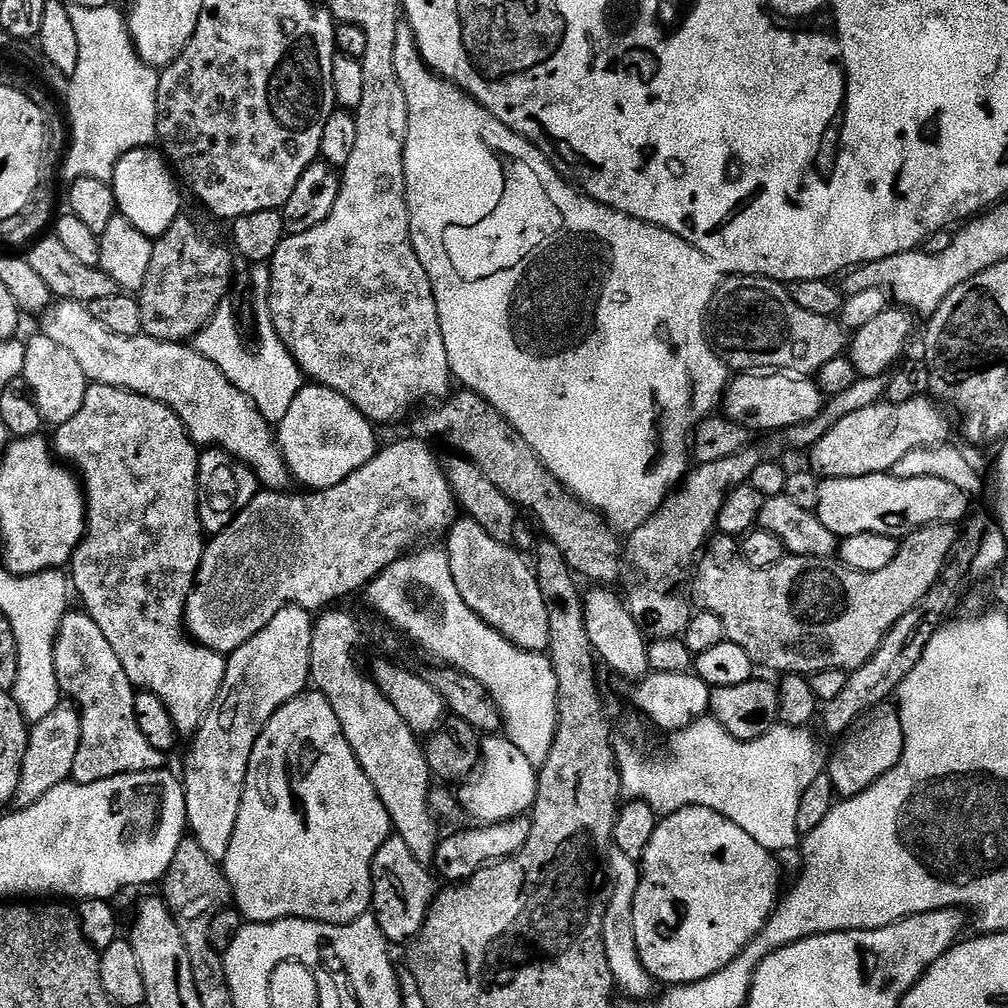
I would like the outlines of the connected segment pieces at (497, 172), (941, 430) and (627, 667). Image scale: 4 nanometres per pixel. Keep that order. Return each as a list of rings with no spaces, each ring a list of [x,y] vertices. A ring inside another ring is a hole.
[[[401,22],[401,24],[398,25],[398,38],[394,38],[394,70],[398,70],[398,82],[402,82],[402,90],[406,93],[406,106],[408,107],[408,133],[406,134],[406,146],[404,147],[404,177],[406,178],[408,217],[410,218],[412,245],[418,254],[418,262],[422,262],[422,270],[426,270],[426,274],[432,283],[434,298],[438,306],[438,318],[442,326],[442,338],[446,342],[446,354],[450,358],[450,367],[452,367],[453,377],[455,377],[459,383],[461,380],[461,382],[464,383],[461,385],[463,385],[467,391],[476,392],[478,395],[483,396],[486,402],[490,402],[497,408],[498,411],[514,425],[518,430],[518,434],[522,434],[522,438],[526,438],[526,442],[535,450],[540,461],[550,470],[550,474],[554,474],[554,478],[559,484],[564,485],[565,489],[567,489],[571,495],[575,496],[581,504],[586,504],[589,508],[593,508],[595,512],[600,513],[617,533],[632,533],[635,528],[645,524],[647,520],[664,505],[664,500],[667,496],[671,496],[677,485],[688,475],[690,471],[690,437],[695,433],[696,425],[699,424],[700,421],[707,420],[709,416],[717,411],[718,405],[724,398],[724,389],[728,387],[730,369],[728,365],[712,351],[712,346],[708,342],[708,333],[706,331],[708,307],[722,279],[720,269],[717,268],[714,262],[710,262],[710,258],[706,258],[706,254],[702,254],[690,242],[686,242],[682,238],[670,234],[665,228],[647,224],[638,218],[627,216],[613,208],[607,208],[605,204],[600,204],[597,200],[590,199],[590,197],[584,195],[579,188],[569,184],[567,180],[563,180],[558,174],[556,167],[551,164],[526,137],[519,136],[516,132],[512,132],[510,126],[498,122],[498,118],[494,118],[494,114],[487,112],[474,97],[467,96],[458,85],[450,83],[448,80],[445,80],[443,76],[436,75],[436,73],[428,67],[428,63],[420,56],[412,28],[407,22]]]
[[[919,396],[914,402],[881,402],[866,406],[866,410],[846,414],[846,418],[826,430],[826,434],[822,434],[822,438],[810,450],[811,471],[830,480],[891,473],[892,468],[902,462],[906,454],[910,454],[910,450],[936,448],[949,443],[952,420],[943,410],[935,399]]]
[[[604,586],[593,587],[593,592],[585,591],[584,597],[584,621],[586,622],[586,634],[592,643],[592,651],[598,657],[599,663],[604,664],[612,672],[625,676],[631,682],[644,680],[649,674],[648,645],[645,633],[634,622],[628,610],[628,605],[620,600]]]

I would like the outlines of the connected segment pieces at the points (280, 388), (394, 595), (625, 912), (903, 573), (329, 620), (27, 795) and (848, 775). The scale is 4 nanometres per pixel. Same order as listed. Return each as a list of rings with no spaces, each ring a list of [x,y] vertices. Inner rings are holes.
[[[257,264],[251,271],[252,308],[256,311],[256,348],[251,348],[244,341],[244,336],[240,333],[240,320],[236,317],[236,308],[231,302],[220,304],[218,310],[214,310],[214,318],[210,318],[208,325],[198,333],[194,347],[197,352],[210,358],[210,362],[214,362],[214,366],[218,366],[218,370],[222,370],[222,374],[226,374],[226,378],[230,378],[230,382],[234,382],[234,386],[242,390],[242,394],[249,396],[269,424],[276,426],[282,418],[286,418],[290,402],[294,402],[301,388],[305,387],[306,377],[272,325],[268,305],[271,267],[268,264]]]
[[[443,547],[428,548],[425,552],[416,552],[420,550],[412,550],[407,554],[401,555],[399,561],[390,565],[386,570],[382,570],[377,576],[374,577],[371,584],[366,589],[366,595],[368,595],[368,604],[381,616],[385,625],[391,626],[397,633],[403,634],[407,630],[410,635],[416,639],[416,644],[425,652],[428,656],[433,656],[433,661],[439,662],[444,666],[451,666],[456,669],[457,672],[465,672],[470,678],[477,680],[486,688],[488,693],[494,698],[494,702],[500,707],[500,714],[502,717],[502,728],[506,733],[510,742],[514,742],[514,746],[518,746],[518,750],[522,750],[522,754],[526,754],[526,758],[530,758],[530,762],[534,765],[542,765],[546,762],[546,758],[550,754],[552,749],[552,743],[556,737],[556,695],[558,694],[558,682],[556,681],[556,675],[552,669],[552,662],[548,659],[547,655],[539,652],[527,652],[525,649],[520,649],[518,646],[512,644],[503,634],[498,630],[492,629],[490,625],[482,620],[478,614],[472,612],[466,602],[462,600],[462,596],[458,594],[458,588],[454,584],[451,578],[450,562],[448,561],[448,553]]]
[[[619,862],[610,868],[610,895],[606,906],[606,918],[602,918],[602,942],[604,957],[612,971],[615,987],[636,1000],[644,1000],[652,992],[654,981],[638,958],[638,942],[634,938],[634,898],[640,885],[640,864]]]
[[[927,524],[924,528],[914,529],[913,532],[909,532],[900,540],[900,549],[894,554],[894,560],[883,570],[874,570],[873,572],[855,572],[843,566],[824,568],[825,561],[823,559],[791,554],[785,555],[782,562],[769,568],[755,568],[746,563],[745,560],[740,559],[738,544],[733,537],[717,535],[707,545],[706,551],[699,557],[698,563],[691,573],[692,596],[690,595],[690,600],[699,611],[718,614],[718,618],[722,618],[725,637],[733,640],[738,646],[742,646],[742,650],[746,650],[746,654],[750,654],[753,665],[765,664],[770,671],[776,672],[775,674],[811,674],[822,670],[834,670],[835,668],[851,674],[857,672],[876,653],[878,646],[882,646],[882,638],[891,630],[894,622],[898,622],[898,618],[902,618],[902,614],[906,614],[918,601],[926,598],[928,591],[938,583],[940,575],[944,573],[944,566],[948,563],[953,548],[956,547],[958,539],[956,530],[951,524]]]
[[[336,610],[321,611],[312,626],[311,687],[321,692],[330,706],[334,706],[342,734],[346,734],[346,742],[350,742],[350,750],[354,750],[354,758],[358,766],[362,766],[366,778],[370,778],[370,786],[374,786],[382,806],[386,806],[395,835],[410,846],[410,854],[414,854],[414,858],[422,862],[435,861],[442,832],[436,829],[438,820],[432,811],[434,777],[428,765],[425,745],[410,730],[410,726],[406,726],[402,714],[394,710],[375,679],[364,673],[356,657],[360,628],[355,618],[348,612],[332,611]]]
[[[61,702],[42,722],[31,725],[28,733],[28,749],[22,760],[22,774],[16,787],[17,809],[29,808],[54,786],[65,783],[74,770],[74,758],[78,755],[78,742],[82,738],[80,710],[72,702]]]
[[[885,702],[879,708],[864,713],[837,744],[839,746],[834,754],[829,755],[826,775],[832,781],[837,797],[856,797],[864,793],[878,778],[886,775],[901,760],[905,738],[897,707],[893,703]]]

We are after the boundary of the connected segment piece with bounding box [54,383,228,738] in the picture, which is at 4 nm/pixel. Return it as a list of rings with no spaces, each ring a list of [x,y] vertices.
[[[89,383],[86,390],[86,398],[82,401],[82,407],[70,422],[59,425],[55,429],[56,440],[54,439],[54,452],[57,457],[65,461],[72,460],[73,469],[78,471],[79,479],[82,481],[84,495],[86,497],[86,523],[84,525],[84,537],[76,553],[72,556],[70,565],[70,584],[80,595],[83,611],[87,612],[94,622],[98,622],[98,630],[106,634],[106,642],[110,642],[110,647],[114,654],[118,654],[118,662],[122,662],[122,670],[126,670],[126,678],[130,678],[132,687],[137,690],[153,692],[166,702],[166,710],[170,710],[170,718],[174,718],[174,726],[181,737],[191,738],[202,726],[206,714],[214,706],[218,698],[218,690],[222,690],[222,682],[226,678],[226,666],[228,665],[225,653],[215,652],[206,646],[197,644],[188,635],[187,628],[184,627],[184,611],[188,596],[192,588],[196,585],[196,575],[200,569],[200,563],[204,557],[206,547],[206,533],[200,521],[200,511],[198,510],[198,462],[200,461],[201,449],[190,438],[186,426],[162,402],[154,402],[154,398],[146,398],[142,394],[134,394],[125,388],[115,388],[105,384]]]

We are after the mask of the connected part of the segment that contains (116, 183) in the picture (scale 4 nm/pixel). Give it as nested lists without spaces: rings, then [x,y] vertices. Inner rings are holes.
[[[155,147],[135,148],[127,152],[118,162],[110,183],[112,193],[116,195],[119,215],[134,222],[134,226],[138,226],[142,234],[153,238],[166,234],[174,218],[182,215],[181,189],[178,187],[177,177],[163,151]],[[176,184],[178,189],[176,189]]]

